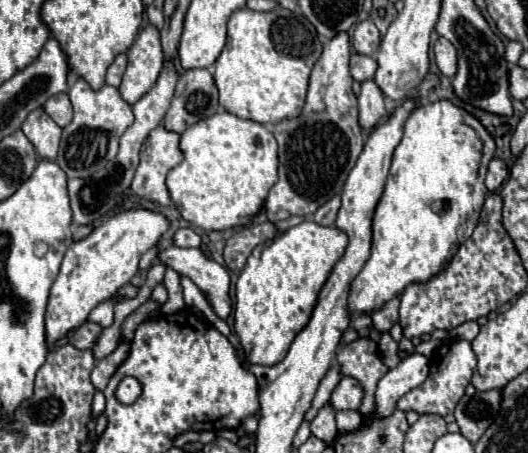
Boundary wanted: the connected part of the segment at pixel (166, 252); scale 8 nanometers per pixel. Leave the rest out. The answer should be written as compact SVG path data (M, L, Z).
M162 248L158 252L158 260L174 268L180 276L188 276L202 292L208 294L208 302L214 308L214 312L222 320L226 320L226 316L230 314L230 276L224 266L206 258L200 252L200 248Z

